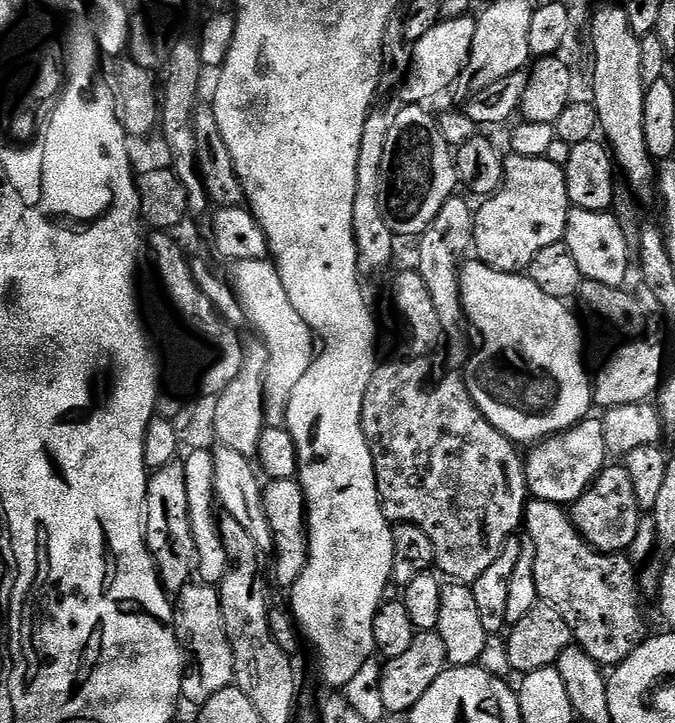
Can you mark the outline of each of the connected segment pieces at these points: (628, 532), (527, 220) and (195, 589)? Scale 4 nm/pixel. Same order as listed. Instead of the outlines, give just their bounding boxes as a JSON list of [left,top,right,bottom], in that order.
[[570,463,642,553],[474,155,570,273],[172,582,235,706]]

